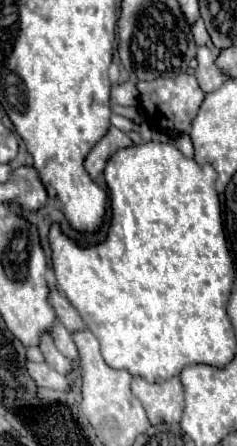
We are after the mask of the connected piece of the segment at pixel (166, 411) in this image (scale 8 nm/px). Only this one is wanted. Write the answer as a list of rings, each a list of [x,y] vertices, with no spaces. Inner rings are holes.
[[[133,377],[131,391],[143,403],[147,417],[153,425],[181,421],[183,385],[179,377],[171,377],[163,383],[149,383],[143,377]]]

